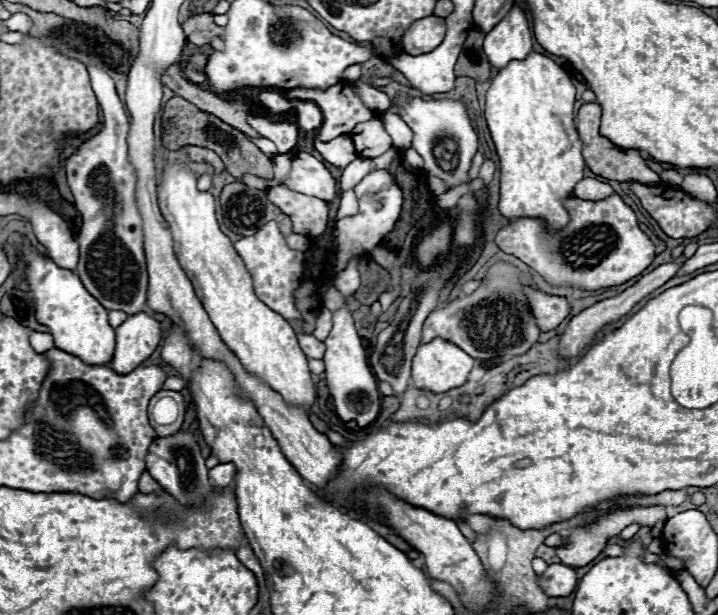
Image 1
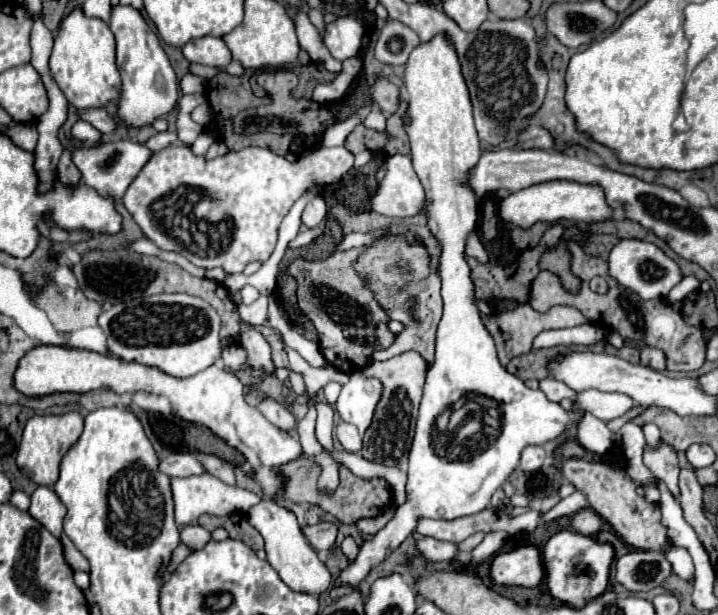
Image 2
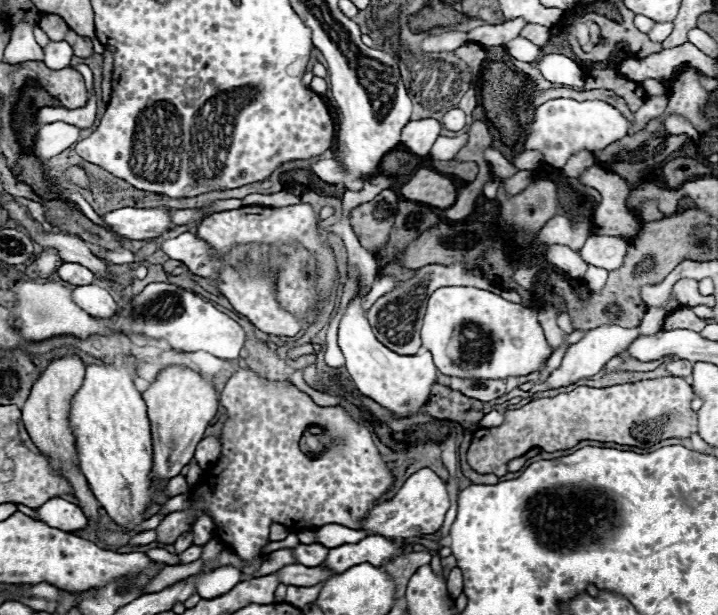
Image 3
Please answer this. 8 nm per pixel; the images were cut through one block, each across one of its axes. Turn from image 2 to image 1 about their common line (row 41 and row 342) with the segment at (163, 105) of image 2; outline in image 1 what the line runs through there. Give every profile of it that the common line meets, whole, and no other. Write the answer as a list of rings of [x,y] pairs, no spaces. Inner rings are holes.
[[[146,312],[128,316],[128,320],[116,328],[116,350],[110,360],[110,368],[118,370],[118,374],[128,374],[156,350],[160,338],[160,322],[152,316]]]

